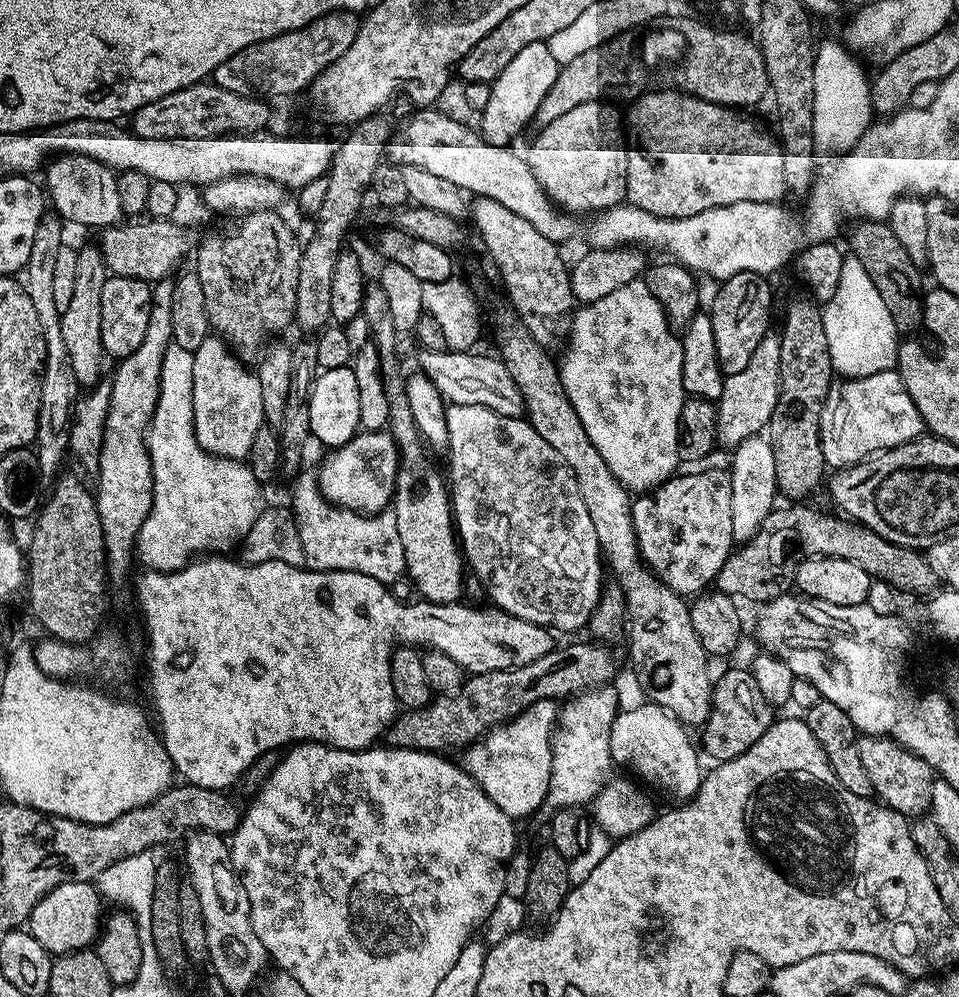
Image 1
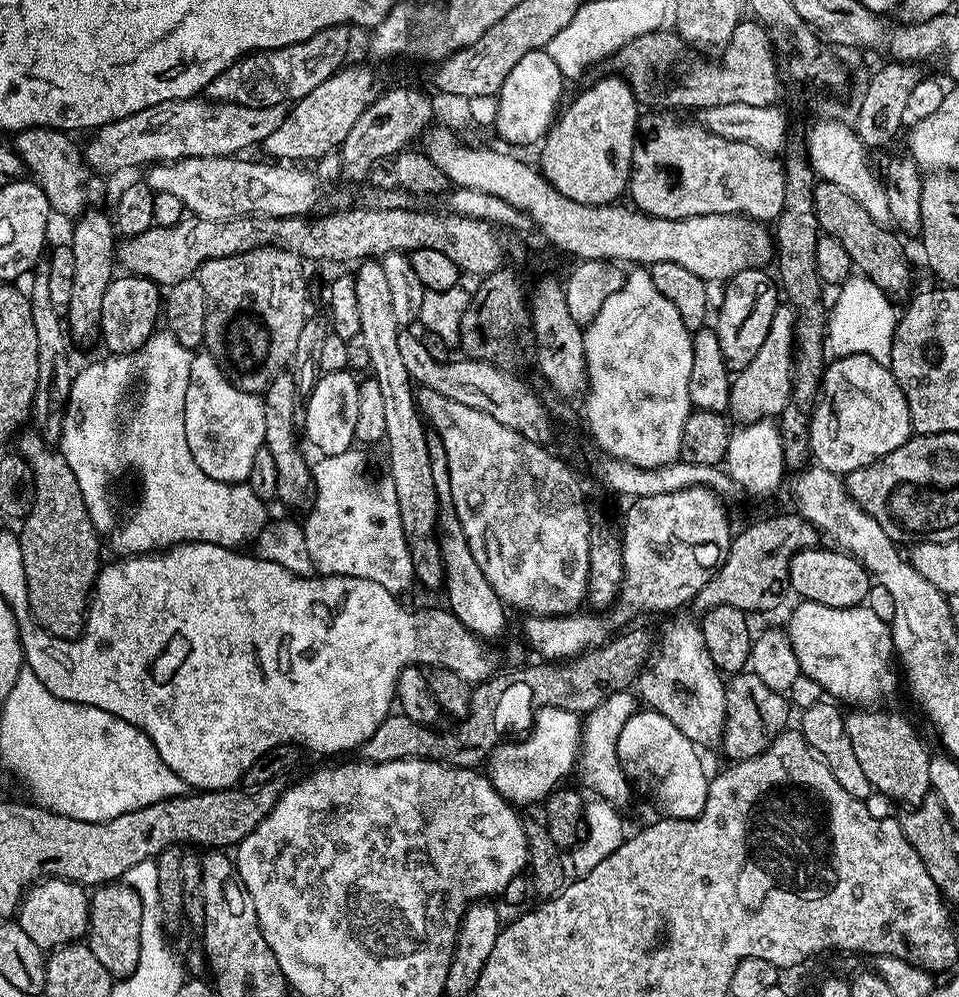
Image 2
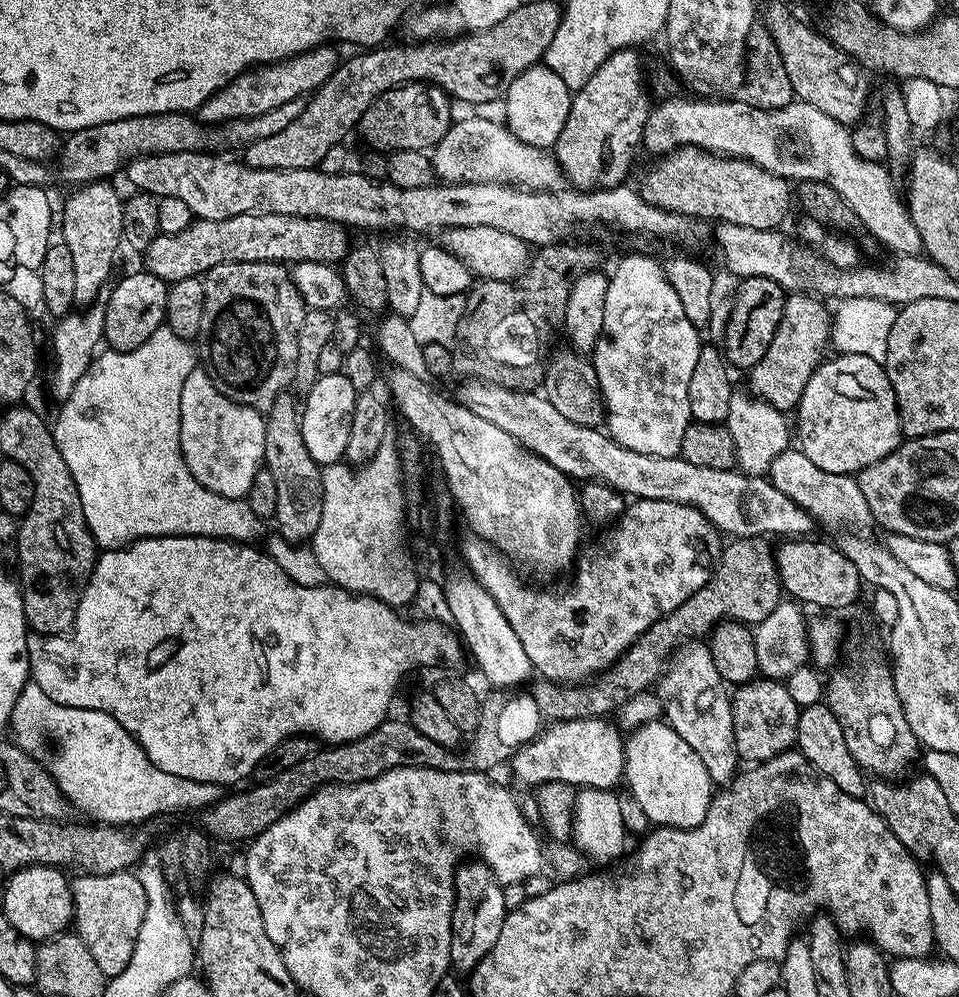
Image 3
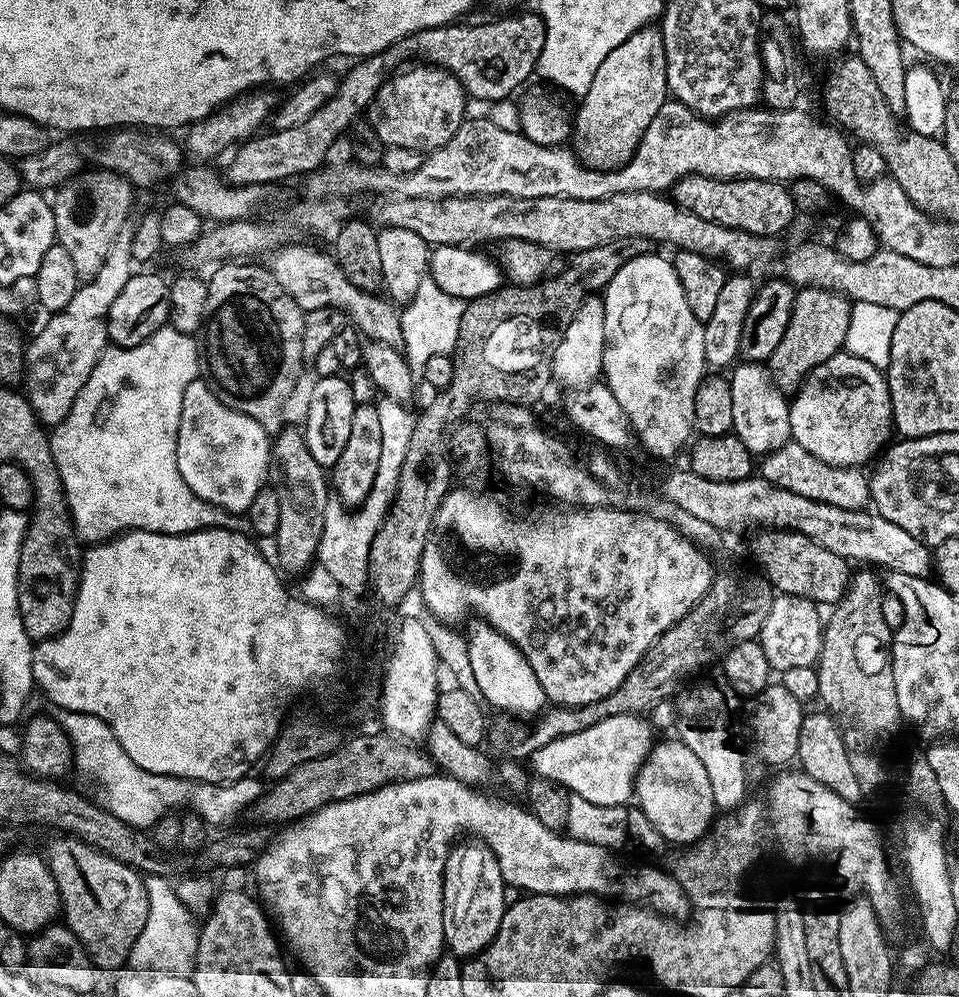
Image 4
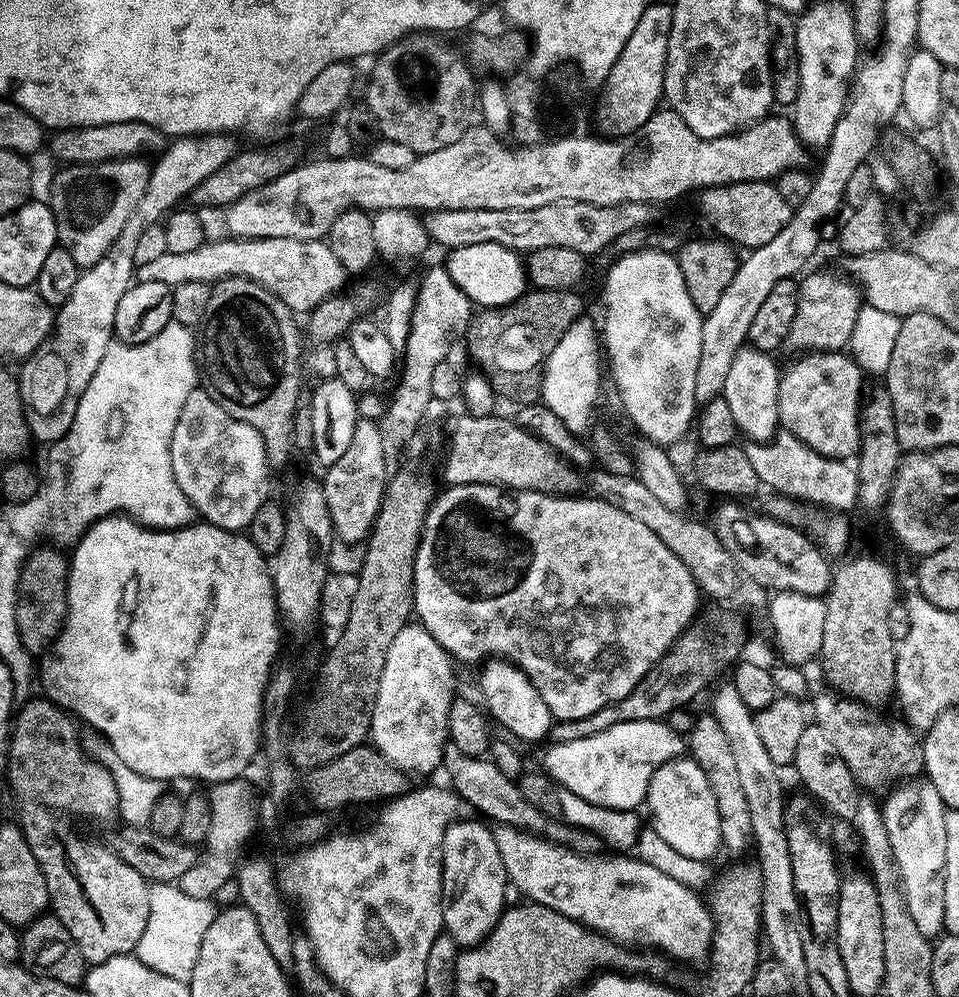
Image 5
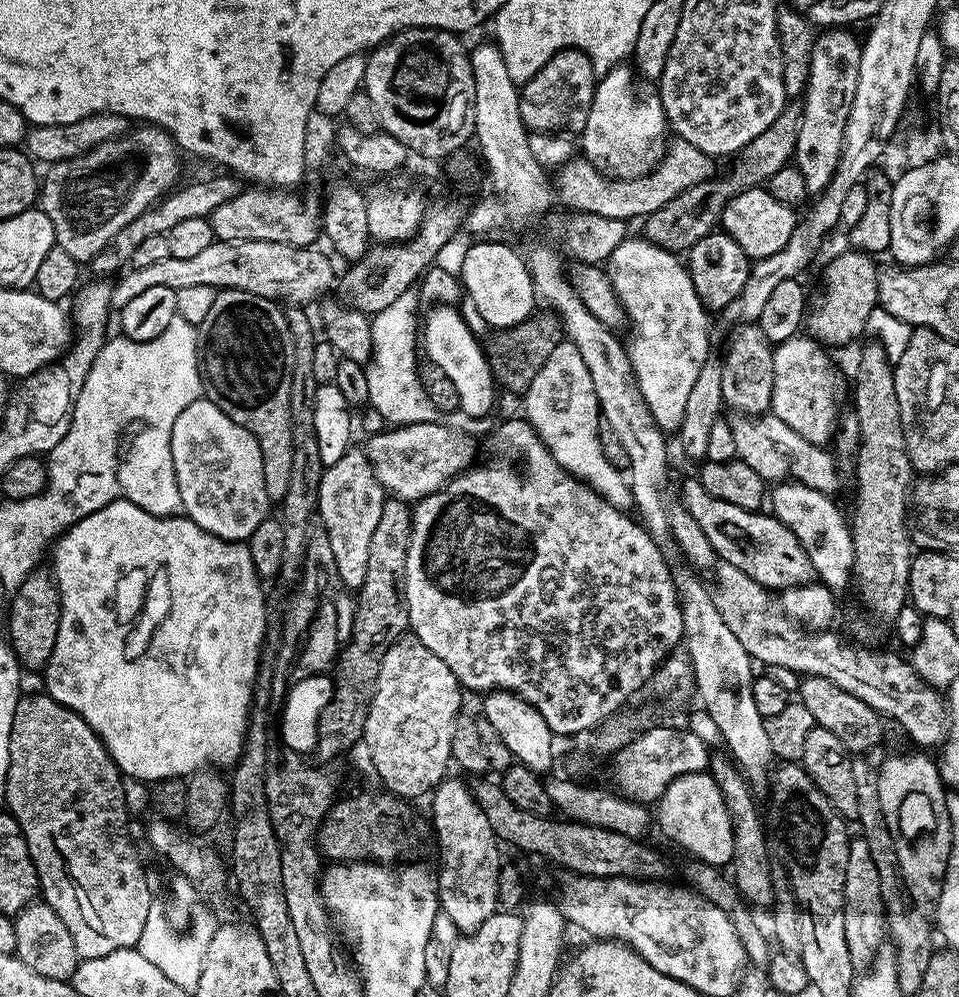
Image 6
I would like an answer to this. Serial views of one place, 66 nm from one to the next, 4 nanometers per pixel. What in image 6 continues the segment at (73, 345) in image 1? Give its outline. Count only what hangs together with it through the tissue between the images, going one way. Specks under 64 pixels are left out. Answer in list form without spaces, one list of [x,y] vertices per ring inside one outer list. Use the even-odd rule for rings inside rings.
[[[136,126],[78,158],[51,165],[43,173],[38,204],[54,226],[59,248],[70,258],[90,262],[122,226],[134,222],[138,214],[177,187],[180,156],[181,149],[166,129]]]

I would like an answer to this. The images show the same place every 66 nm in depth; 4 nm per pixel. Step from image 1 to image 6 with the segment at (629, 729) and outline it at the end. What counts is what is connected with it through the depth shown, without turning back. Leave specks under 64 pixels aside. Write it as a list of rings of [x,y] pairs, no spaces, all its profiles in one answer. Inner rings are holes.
[[[707,771],[679,776],[665,790],[658,801],[660,828],[672,840],[677,840],[702,864],[728,866],[732,863],[734,838],[732,819],[724,801],[722,790],[718,790],[716,779]]]

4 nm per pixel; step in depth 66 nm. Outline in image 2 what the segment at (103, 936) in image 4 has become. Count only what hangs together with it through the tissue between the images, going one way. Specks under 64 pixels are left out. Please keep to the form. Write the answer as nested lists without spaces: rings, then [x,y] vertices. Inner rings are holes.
[[[123,882],[108,883],[97,887],[88,901],[88,949],[106,966],[106,970],[116,980],[132,976],[142,954],[142,934],[146,931],[144,911],[138,894]]]

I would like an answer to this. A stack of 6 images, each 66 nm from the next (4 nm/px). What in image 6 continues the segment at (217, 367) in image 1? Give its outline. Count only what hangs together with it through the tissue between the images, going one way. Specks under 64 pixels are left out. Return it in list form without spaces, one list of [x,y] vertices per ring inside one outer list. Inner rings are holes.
[[[201,398],[190,402],[190,406],[186,406],[186,410],[182,410],[182,414],[178,414],[178,418],[174,422],[174,430],[170,434],[170,450],[174,462],[174,474],[178,478],[178,494],[183,515],[198,526],[202,526],[202,530],[206,530],[218,538],[246,542],[250,538],[250,534],[254,534],[254,530],[258,530],[260,523],[269,515],[268,507],[270,507],[266,494],[266,478],[262,478],[262,450],[258,450],[258,442],[254,438],[254,434],[250,434],[250,430],[238,426],[238,422],[234,422],[234,418],[222,414],[222,410],[218,410],[218,406],[214,406],[214,402]]]

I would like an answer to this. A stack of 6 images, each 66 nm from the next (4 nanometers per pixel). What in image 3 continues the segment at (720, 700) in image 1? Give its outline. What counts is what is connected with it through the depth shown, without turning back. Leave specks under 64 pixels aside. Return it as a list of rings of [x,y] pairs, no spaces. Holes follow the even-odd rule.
[[[757,678],[751,680],[749,684],[739,685],[731,693],[731,698],[732,713],[734,714],[736,755],[741,761],[752,760],[748,762],[751,762],[753,765],[763,764],[764,761],[789,751],[795,745],[801,708],[794,702],[794,698],[790,698],[790,690],[787,683],[767,678]]]

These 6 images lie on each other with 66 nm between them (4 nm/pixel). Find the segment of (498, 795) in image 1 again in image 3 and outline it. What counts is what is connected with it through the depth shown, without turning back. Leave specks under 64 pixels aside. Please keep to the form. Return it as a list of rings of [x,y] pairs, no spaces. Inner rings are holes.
[[[604,718],[562,721],[545,727],[535,740],[511,753],[513,774],[532,786],[561,780],[575,786],[615,789],[615,784],[619,785],[624,778],[626,740],[621,729],[608,722]]]

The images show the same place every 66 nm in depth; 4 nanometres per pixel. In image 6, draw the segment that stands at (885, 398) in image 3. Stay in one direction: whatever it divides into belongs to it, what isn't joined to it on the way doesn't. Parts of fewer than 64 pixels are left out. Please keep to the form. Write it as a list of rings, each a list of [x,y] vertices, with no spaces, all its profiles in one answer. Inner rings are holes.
[[[807,334],[791,336],[786,342],[773,347],[774,390],[770,412],[782,418],[790,430],[802,434],[806,442],[828,446],[833,443],[838,431],[836,368],[823,351],[827,352],[820,341],[813,340]]]

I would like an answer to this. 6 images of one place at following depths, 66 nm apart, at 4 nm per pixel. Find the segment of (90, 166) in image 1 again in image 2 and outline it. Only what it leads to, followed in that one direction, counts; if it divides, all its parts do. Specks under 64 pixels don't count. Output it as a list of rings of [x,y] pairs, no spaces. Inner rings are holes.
[[[23,128],[15,133],[14,147],[30,173],[31,179],[46,194],[48,207],[60,216],[79,217],[89,211],[104,196],[105,181],[84,162],[81,149],[71,140],[69,133],[55,128]]]

